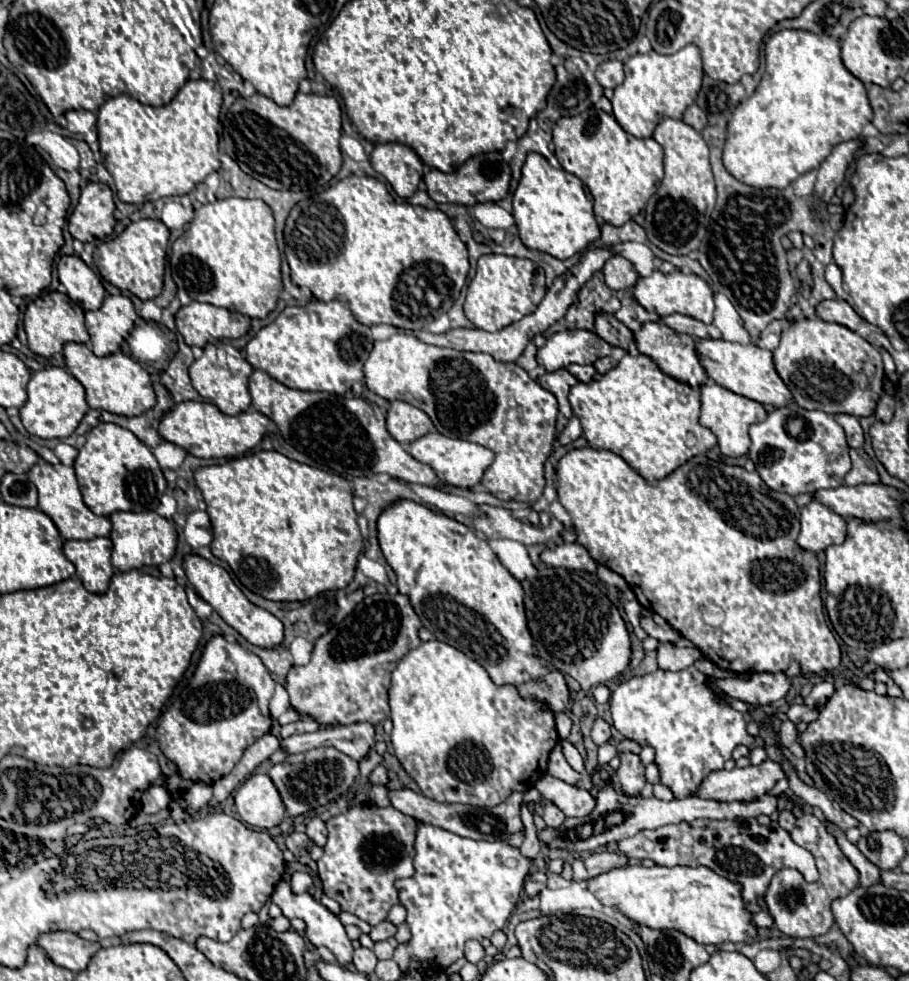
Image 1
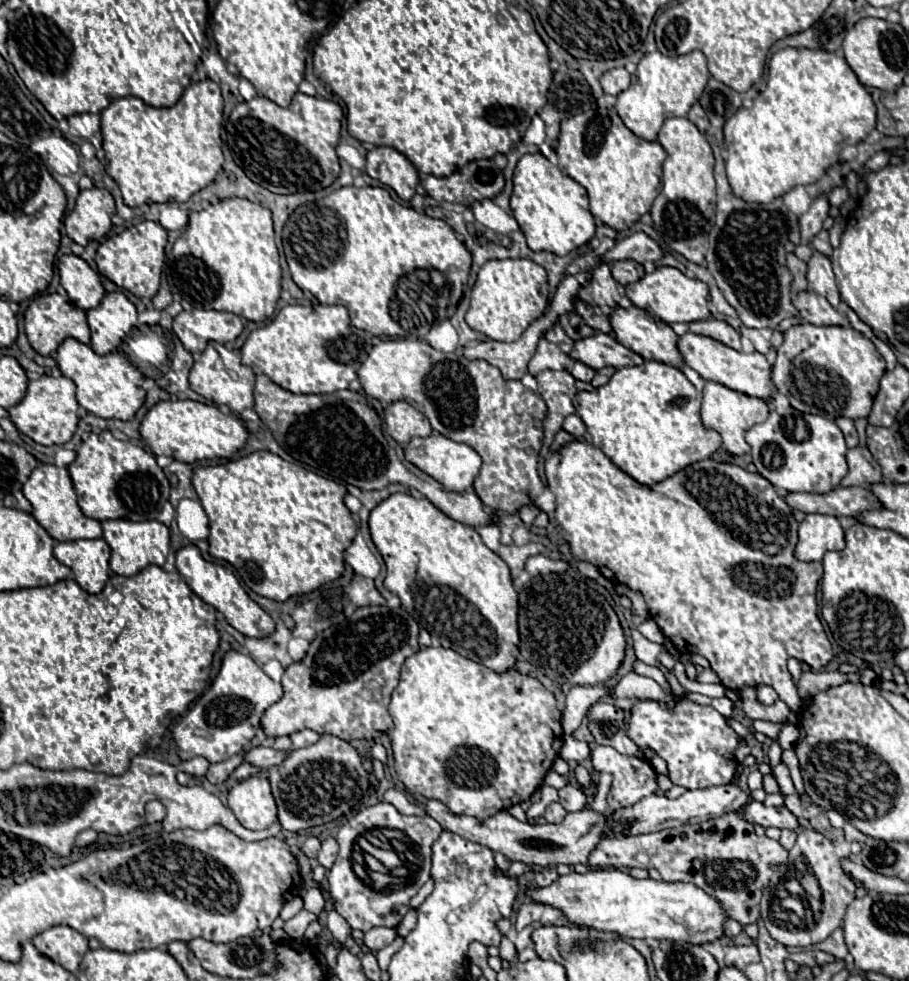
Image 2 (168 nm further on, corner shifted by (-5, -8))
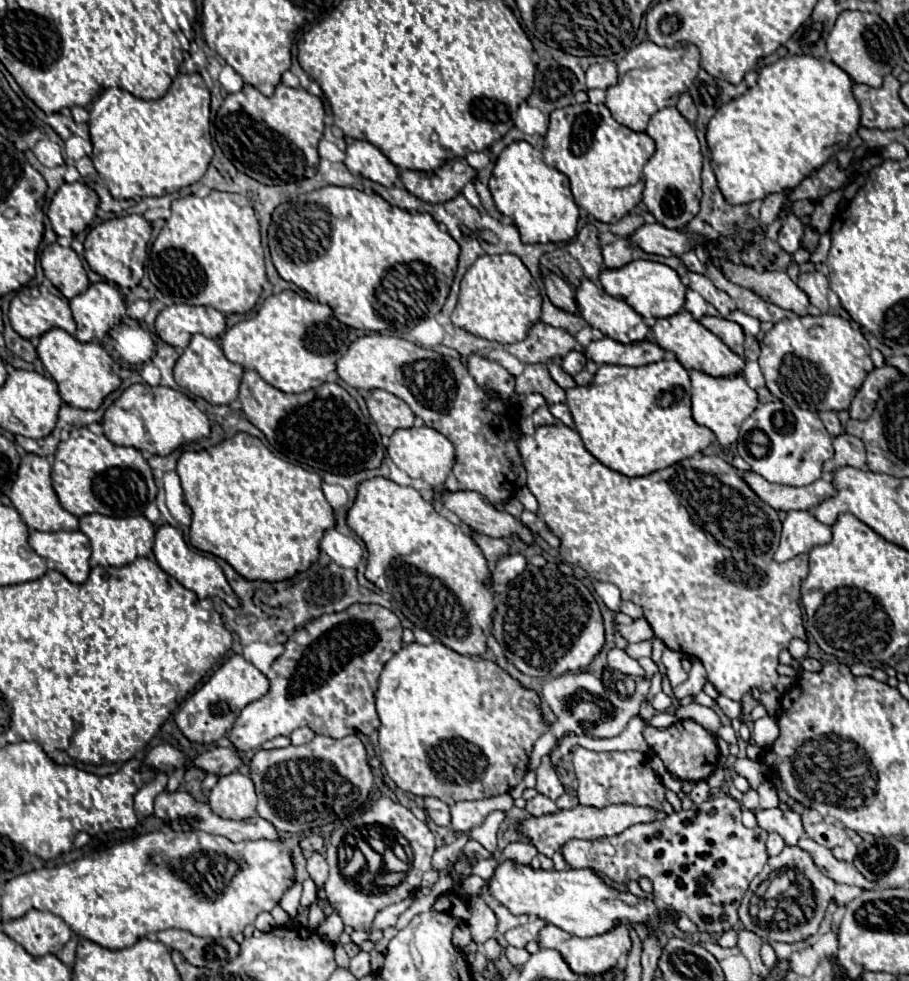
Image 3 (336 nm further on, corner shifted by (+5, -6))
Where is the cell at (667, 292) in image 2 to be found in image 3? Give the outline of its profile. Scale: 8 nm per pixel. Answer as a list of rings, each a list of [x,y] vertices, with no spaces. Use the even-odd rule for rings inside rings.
[[[634,260],[622,268],[616,270],[602,270],[600,274],[600,284],[602,288],[624,302],[628,302],[640,316],[644,318],[670,318],[684,310],[686,302],[686,286],[678,278],[678,274],[660,262],[650,262],[650,260]]]

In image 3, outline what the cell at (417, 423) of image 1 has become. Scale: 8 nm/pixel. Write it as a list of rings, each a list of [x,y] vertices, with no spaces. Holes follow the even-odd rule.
[[[384,390],[370,392],[366,406],[382,436],[392,436],[398,428],[414,426],[414,414],[408,408],[408,404],[390,392]]]

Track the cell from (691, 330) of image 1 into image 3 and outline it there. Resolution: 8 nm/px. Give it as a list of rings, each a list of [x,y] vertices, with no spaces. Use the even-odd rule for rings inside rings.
[[[704,316],[704,318],[700,318],[700,324],[704,328],[708,328],[712,334],[716,334],[732,352],[742,356],[744,334],[736,322],[730,322],[726,318],[716,318],[716,316]]]

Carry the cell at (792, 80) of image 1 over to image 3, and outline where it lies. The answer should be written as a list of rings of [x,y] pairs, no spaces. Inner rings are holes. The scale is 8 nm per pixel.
[[[806,54],[786,56],[774,64],[762,66],[758,72],[758,84],[720,108],[708,122],[706,142],[712,152],[712,170],[726,202],[750,204],[766,198],[768,194],[792,190],[824,162],[828,162],[832,154],[846,148],[850,134],[860,128],[860,106],[852,94],[852,86],[852,78],[832,60],[824,58]]]

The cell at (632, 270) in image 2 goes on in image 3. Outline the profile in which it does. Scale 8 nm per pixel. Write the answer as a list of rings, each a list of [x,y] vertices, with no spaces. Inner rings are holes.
[[[620,238],[608,246],[602,246],[602,256],[604,256],[604,266],[610,270],[622,268],[628,262],[632,262],[632,244],[626,238]]]

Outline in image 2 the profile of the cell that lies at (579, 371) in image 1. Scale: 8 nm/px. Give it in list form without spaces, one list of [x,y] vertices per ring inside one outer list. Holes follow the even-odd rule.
[[[574,362],[574,366],[572,366],[572,370],[570,370],[570,374],[576,378],[576,380],[582,380],[582,382],[590,382],[592,378],[594,378],[594,374],[596,374],[596,370],[592,370],[590,366],[586,366],[586,364],[582,364],[582,362]]]

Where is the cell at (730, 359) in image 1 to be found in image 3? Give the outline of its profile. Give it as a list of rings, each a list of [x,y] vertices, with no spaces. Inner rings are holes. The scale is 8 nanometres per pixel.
[[[682,310],[680,314],[674,314],[670,318],[660,318],[656,320],[656,324],[652,326],[652,336],[656,340],[656,344],[666,350],[672,352],[676,356],[676,360],[684,366],[684,368],[692,368],[692,370],[700,370],[708,376],[714,378],[722,378],[722,376],[740,376],[744,372],[744,358],[740,358],[738,354],[734,354],[724,342],[720,342],[718,336],[714,336],[712,332],[708,332],[704,326],[700,326],[690,314],[688,310]]]

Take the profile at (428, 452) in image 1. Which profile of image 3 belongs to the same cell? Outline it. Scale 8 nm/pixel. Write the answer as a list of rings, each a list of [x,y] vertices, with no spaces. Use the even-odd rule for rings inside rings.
[[[422,426],[422,428],[408,428],[408,430],[396,430],[390,436],[390,444],[386,450],[386,456],[400,468],[404,470],[410,478],[420,478],[428,482],[434,490],[440,490],[448,474],[452,472],[456,464],[456,448],[454,444],[442,436],[438,430]]]

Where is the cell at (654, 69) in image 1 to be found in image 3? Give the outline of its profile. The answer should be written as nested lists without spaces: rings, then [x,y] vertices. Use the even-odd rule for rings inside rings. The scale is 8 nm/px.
[[[642,42],[618,62],[618,70],[618,84],[608,88],[604,104],[616,122],[634,132],[646,132],[650,116],[662,108],[676,106],[680,94],[690,88],[700,70],[700,52],[692,44],[680,48],[660,48],[654,42]]]

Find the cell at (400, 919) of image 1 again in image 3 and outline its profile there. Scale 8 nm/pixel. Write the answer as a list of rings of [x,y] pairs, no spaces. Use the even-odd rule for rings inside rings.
[[[462,834],[458,840],[454,840],[450,846],[442,846],[442,848],[438,848],[436,852],[434,852],[434,858],[432,858],[432,868],[434,870],[444,870],[444,868],[448,868],[450,864],[454,864],[456,860],[458,860],[458,854],[462,852],[462,848],[464,848],[464,844],[470,840],[470,836],[466,836],[466,834]]]

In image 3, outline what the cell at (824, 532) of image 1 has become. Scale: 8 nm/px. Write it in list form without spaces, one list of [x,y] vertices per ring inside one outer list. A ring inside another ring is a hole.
[[[788,512],[784,520],[780,548],[774,554],[776,562],[786,562],[798,554],[810,552],[810,548],[828,544],[832,540],[830,526],[822,524],[812,512]]]

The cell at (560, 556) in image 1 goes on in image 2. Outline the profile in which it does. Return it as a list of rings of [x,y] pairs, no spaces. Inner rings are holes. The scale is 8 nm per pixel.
[[[538,554],[538,556],[530,556],[528,558],[524,570],[530,576],[538,576],[538,574],[550,574],[550,572],[564,572],[566,568],[568,568],[566,562],[562,562],[562,560],[550,560],[548,556]]]

